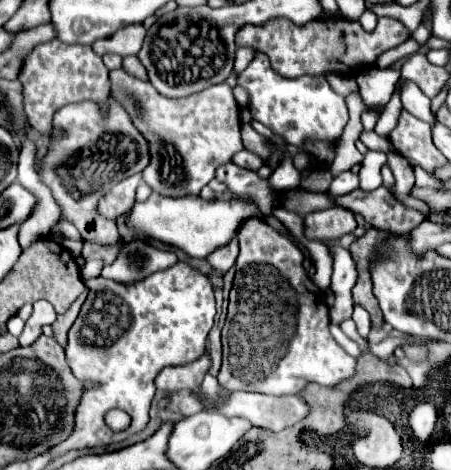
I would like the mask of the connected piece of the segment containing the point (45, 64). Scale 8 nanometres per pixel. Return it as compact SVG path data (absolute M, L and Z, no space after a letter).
M51 40L37 44L25 58L19 72L23 84L23 108L29 124L39 132L47 134L51 130L53 114L65 104L75 102L97 102L103 116L107 116L107 98L109 98L109 70L105 68L101 56L93 52L91 46L65 44Z

